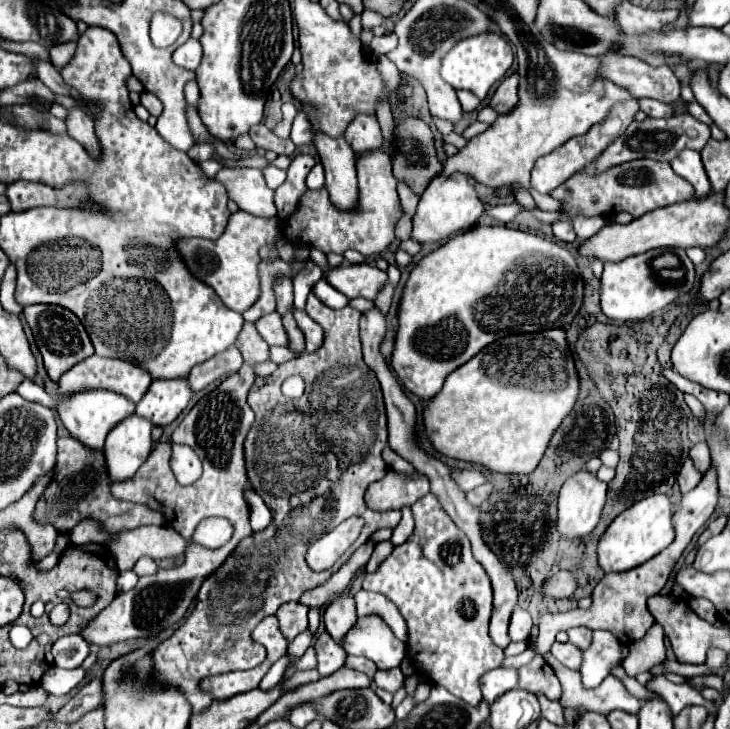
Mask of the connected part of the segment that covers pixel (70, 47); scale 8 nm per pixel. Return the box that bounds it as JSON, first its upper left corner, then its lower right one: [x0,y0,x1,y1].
[50,43,76,71]

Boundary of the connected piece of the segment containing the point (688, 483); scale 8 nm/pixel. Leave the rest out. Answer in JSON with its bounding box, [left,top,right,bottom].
[678,459,702,493]

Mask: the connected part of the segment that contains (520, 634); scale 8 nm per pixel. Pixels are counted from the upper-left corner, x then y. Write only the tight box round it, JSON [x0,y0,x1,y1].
[510,607,532,641]

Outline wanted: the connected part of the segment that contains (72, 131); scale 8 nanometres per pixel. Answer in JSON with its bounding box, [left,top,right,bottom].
[66,107,100,157]

